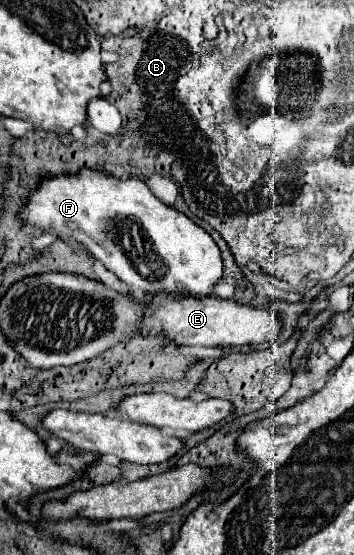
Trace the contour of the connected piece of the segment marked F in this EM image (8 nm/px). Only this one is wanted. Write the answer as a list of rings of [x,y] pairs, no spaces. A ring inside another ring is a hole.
[[[82,166],[78,172],[48,174],[40,178],[34,190],[30,190],[18,218],[26,230],[36,234],[52,230],[60,238],[80,242],[96,260],[140,294],[166,290],[206,296],[210,294],[210,286],[222,278],[222,258],[212,236],[180,210],[158,200],[138,178],[120,180],[106,170],[94,170],[88,166]],[[114,220],[130,222],[126,226],[126,252],[122,244],[114,240]],[[138,256],[142,256],[142,262],[138,262]]]

